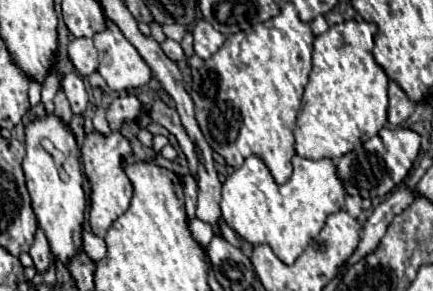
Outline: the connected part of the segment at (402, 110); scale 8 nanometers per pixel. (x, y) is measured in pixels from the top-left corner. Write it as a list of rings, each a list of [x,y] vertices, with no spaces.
[[[390,82],[388,96],[390,96],[390,104],[388,104],[388,124],[390,126],[402,126],[408,120],[408,116],[414,112],[414,104],[396,86],[396,82]]]

